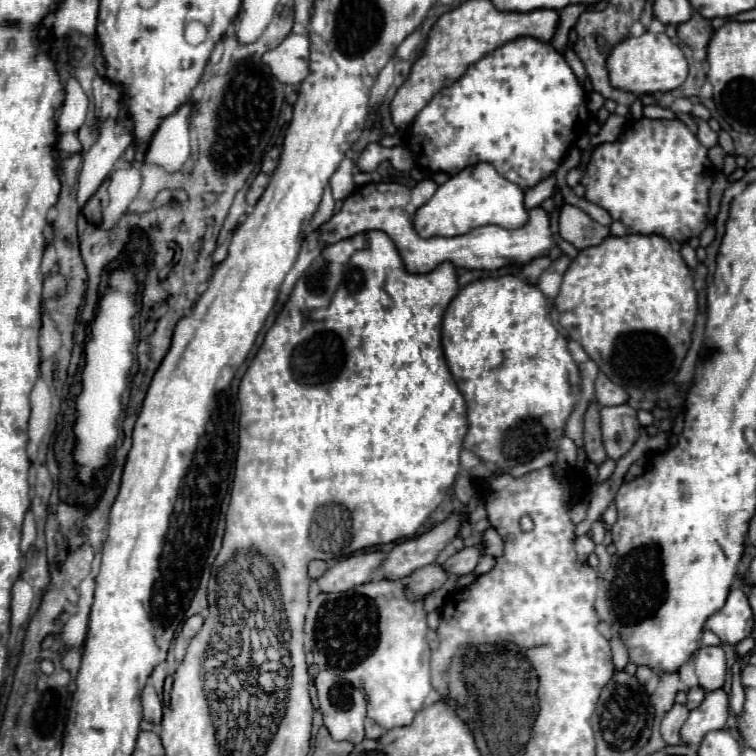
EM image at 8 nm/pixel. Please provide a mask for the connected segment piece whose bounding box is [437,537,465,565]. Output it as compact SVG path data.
M461 537L453 539L453 541L451 541L451 543L449 543L449 545L447 545L447 547L445 547L441 553L439 553L437 563L439 563L439 565L443 565L443 563L445 563L445 561L447 561L451 555L455 555L457 551L461 551L463 547L465 547L465 545L463 545L463 539L461 539Z

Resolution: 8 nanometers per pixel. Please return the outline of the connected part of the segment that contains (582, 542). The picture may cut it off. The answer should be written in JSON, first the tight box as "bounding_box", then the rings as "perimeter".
{"bounding_box":[575,535,595,561],"perimeter":[[[585,535],[575,541],[575,551],[577,551],[579,561],[585,561],[589,557],[589,553],[593,553],[593,549],[595,549],[595,543]]]}

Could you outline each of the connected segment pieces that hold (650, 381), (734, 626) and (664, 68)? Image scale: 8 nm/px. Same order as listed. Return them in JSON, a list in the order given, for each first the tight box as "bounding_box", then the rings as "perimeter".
[{"bounding_box":[555,233,697,389],"perimeter":[[[635,233],[635,235],[623,235],[623,237],[607,237],[601,245],[579,251],[579,255],[571,261],[571,265],[567,267],[567,271],[563,275],[561,289],[555,297],[555,311],[557,311],[559,325],[571,335],[571,339],[575,339],[583,347],[583,351],[589,355],[589,359],[593,359],[597,363],[597,367],[601,369],[601,373],[605,373],[611,381],[615,381],[617,385],[623,385],[623,387],[657,389],[657,387],[669,385],[675,379],[675,375],[679,373],[679,367],[691,347],[691,329],[693,329],[693,321],[697,315],[697,291],[693,287],[693,275],[691,275],[687,263],[679,255],[679,251],[675,251],[671,247],[671,243],[665,237]]]},{"bounding_box":[705,585,753,645],"perimeter":[[[733,585],[723,609],[719,613],[713,613],[705,627],[713,631],[723,643],[737,645],[741,639],[751,635],[753,629],[753,613],[747,603],[747,597],[741,587]]]},{"bounding_box":[607,31,687,95],"perimeter":[[[645,31],[641,37],[627,37],[615,45],[607,59],[609,79],[613,87],[631,91],[635,95],[673,91],[687,79],[687,59],[679,45],[665,33]]]}]

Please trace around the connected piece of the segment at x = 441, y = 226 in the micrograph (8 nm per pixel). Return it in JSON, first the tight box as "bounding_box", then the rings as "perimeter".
{"bounding_box":[413,163,527,239],"perimeter":[[[475,163],[455,177],[437,187],[435,195],[415,213],[413,225],[425,239],[441,235],[455,237],[469,233],[483,225],[499,225],[505,229],[517,229],[527,223],[527,209],[523,203],[523,189],[499,173],[489,163]]]}

